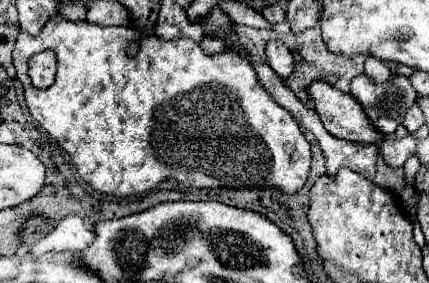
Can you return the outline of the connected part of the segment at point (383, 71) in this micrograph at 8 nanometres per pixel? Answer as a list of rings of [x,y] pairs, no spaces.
[[[368,56],[368,58],[366,58],[366,64],[364,64],[364,74],[366,74],[374,84],[382,84],[382,82],[386,82],[386,80],[390,78],[390,68],[388,68],[382,60]]]

